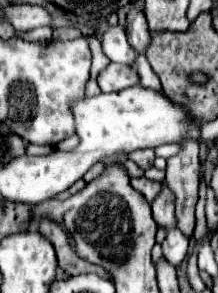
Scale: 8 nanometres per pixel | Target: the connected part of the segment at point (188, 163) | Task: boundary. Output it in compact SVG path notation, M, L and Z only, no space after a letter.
M182 139L178 145L180 145L180 153L168 159L166 185L176 195L178 229L186 237L192 237L194 207L198 201L198 185L200 185L198 143L192 139Z

